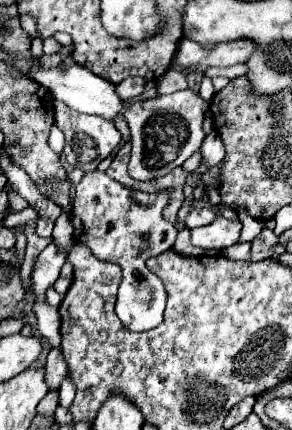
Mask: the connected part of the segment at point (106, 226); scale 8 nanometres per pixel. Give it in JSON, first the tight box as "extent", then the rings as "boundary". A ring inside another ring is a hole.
{"extent":[70,170,176,332],"boundary":[[[98,170],[88,172],[76,186],[74,210],[70,214],[74,224],[74,240],[86,244],[96,258],[122,266],[124,280],[118,290],[116,314],[132,332],[146,332],[162,324],[166,290],[162,280],[146,268],[146,260],[174,246],[176,228],[162,218],[166,204],[168,192],[146,194],[130,190]]]}

